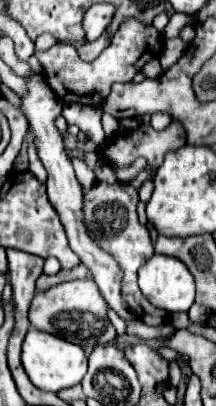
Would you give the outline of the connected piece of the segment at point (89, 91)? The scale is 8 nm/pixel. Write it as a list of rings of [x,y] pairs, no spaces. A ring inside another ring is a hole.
[[[126,18],[120,24],[118,32],[112,36],[110,46],[104,48],[102,54],[92,62],[80,60],[76,48],[72,44],[64,44],[64,42],[56,42],[46,52],[36,52],[36,58],[42,64],[46,82],[50,84],[54,94],[64,104],[70,104],[70,102],[88,104],[88,98],[90,98],[90,106],[100,106],[104,102],[104,98],[110,94],[112,82],[116,82],[116,80],[130,82],[132,76],[144,66],[146,54],[156,56],[156,52],[160,52],[160,46],[162,46],[162,34],[152,24],[142,24],[136,18]],[[156,42],[158,42],[158,48],[154,50],[152,46]]]

